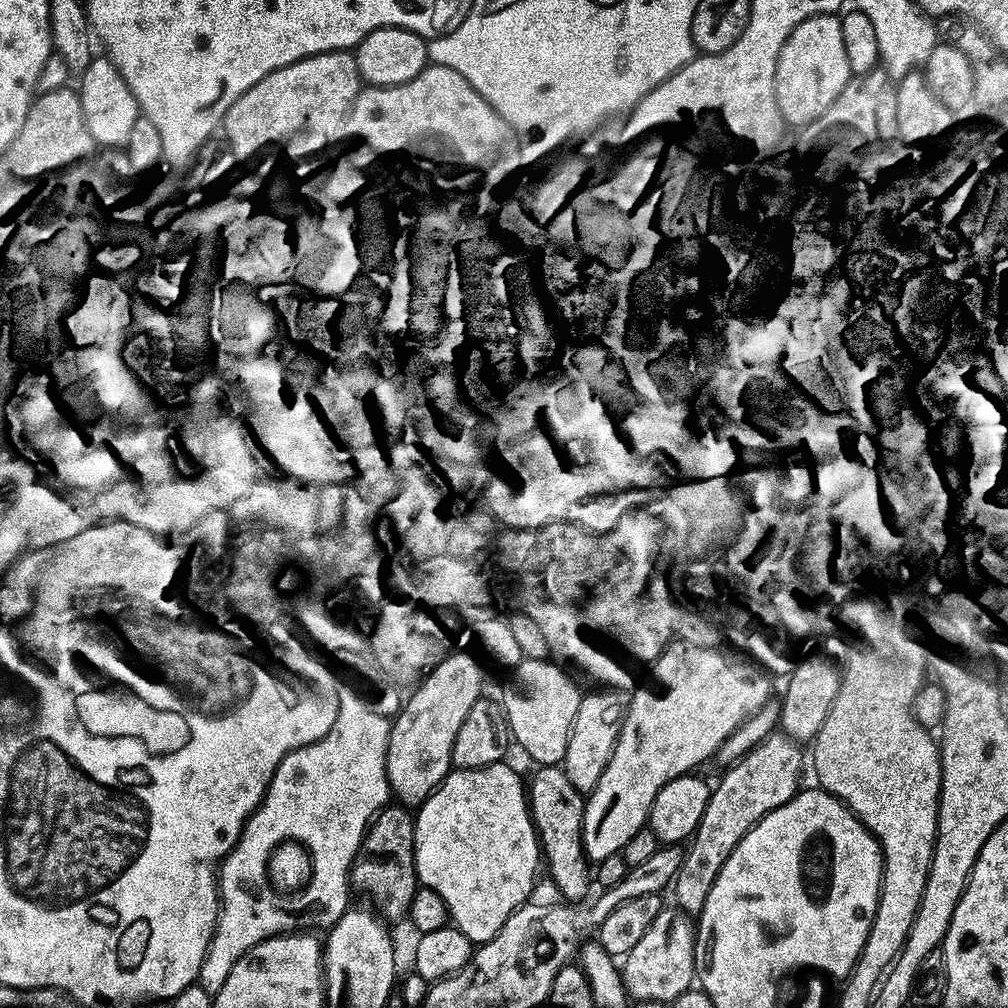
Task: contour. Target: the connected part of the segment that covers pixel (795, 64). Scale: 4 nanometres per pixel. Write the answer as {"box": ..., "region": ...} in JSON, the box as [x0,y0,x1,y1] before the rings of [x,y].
{"box":[776,16,852,126],"region":[[[840,16],[806,18],[806,22],[797,26],[794,34],[786,38],[782,54],[778,54],[776,93],[785,121],[795,126],[814,122],[814,118],[818,118],[818,114],[822,114],[826,106],[842,94],[842,86],[846,86],[852,75],[850,62],[846,62],[846,42],[842,42]]]}

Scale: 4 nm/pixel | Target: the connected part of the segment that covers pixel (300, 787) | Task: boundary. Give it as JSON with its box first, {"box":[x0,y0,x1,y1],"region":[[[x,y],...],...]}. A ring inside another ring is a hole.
{"box":[200,684,392,985],"region":[[[347,684],[340,687],[340,705],[338,706],[338,718],[334,718],[334,726],[318,742],[302,746],[298,750],[288,752],[282,758],[278,770],[272,776],[272,781],[268,787],[268,793],[264,796],[255,812],[249,816],[244,823],[244,832],[240,836],[240,841],[232,848],[232,851],[224,857],[218,868],[218,891],[220,893],[220,915],[216,917],[216,933],[212,936],[212,941],[208,947],[208,953],[204,959],[204,965],[200,971],[200,980],[213,980],[217,985],[226,982],[230,970],[234,970],[234,962],[238,958],[245,956],[258,942],[268,940],[272,936],[283,936],[289,932],[299,932],[301,930],[327,930],[342,918],[344,912],[349,911],[348,892],[350,893],[349,872],[352,864],[355,863],[358,853],[361,851],[361,844],[364,840],[365,832],[382,808],[389,803],[390,791],[388,787],[386,772],[387,742],[390,738],[392,725],[389,717],[382,714],[374,714],[370,706],[365,702],[363,696],[355,687]]]}

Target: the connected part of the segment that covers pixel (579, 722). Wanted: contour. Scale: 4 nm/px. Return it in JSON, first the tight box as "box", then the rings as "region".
{"box":[562,690,629,794],"region":[[[600,690],[581,695],[578,714],[574,718],[574,726],[570,730],[570,738],[566,746],[566,754],[562,761],[564,772],[570,778],[572,785],[587,794],[602,778],[602,770],[612,757],[612,751],[620,737],[620,726],[624,722],[624,715],[628,713],[629,697],[620,690]]]}

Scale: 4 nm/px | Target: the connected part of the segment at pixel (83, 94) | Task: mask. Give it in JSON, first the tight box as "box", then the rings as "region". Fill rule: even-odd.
{"box":[78,54,142,150],"region":[[[100,54],[87,62],[83,69],[84,77],[80,80],[78,91],[82,102],[82,114],[86,118],[86,130],[90,130],[92,139],[104,150],[120,150],[130,138],[130,130],[142,113],[130,86],[122,78],[120,71],[107,55]]]}

